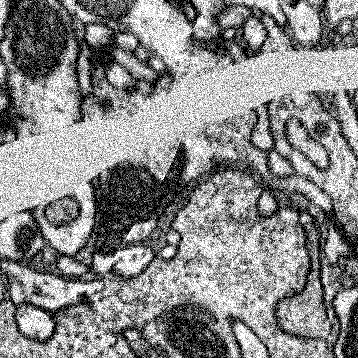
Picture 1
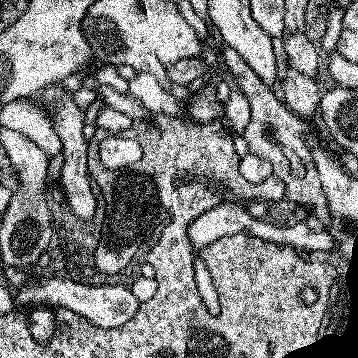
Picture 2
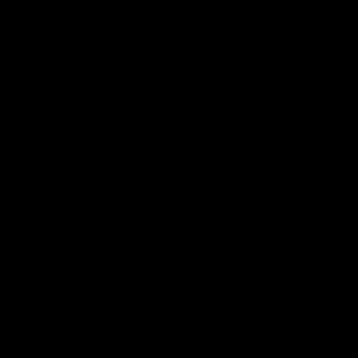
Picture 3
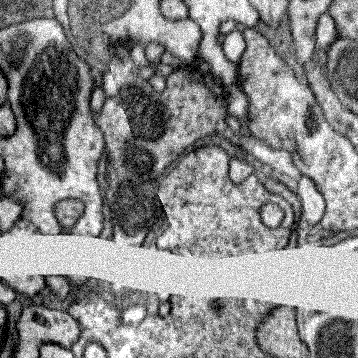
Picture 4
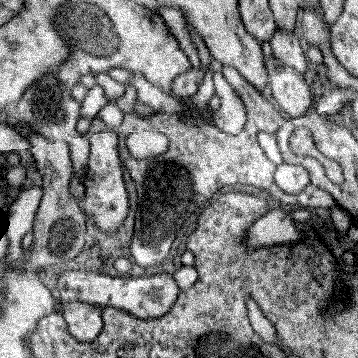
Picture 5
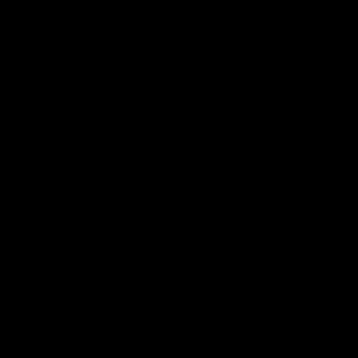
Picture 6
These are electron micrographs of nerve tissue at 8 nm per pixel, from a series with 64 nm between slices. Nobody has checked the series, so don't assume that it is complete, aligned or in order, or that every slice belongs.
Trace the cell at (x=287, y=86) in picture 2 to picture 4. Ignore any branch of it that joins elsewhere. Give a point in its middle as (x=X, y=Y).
(x=272, y=6)

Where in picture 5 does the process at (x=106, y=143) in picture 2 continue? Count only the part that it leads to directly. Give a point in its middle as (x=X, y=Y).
(x=143, y=142)

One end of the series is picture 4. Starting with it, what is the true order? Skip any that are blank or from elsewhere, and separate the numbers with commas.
4, 1, 5, 2

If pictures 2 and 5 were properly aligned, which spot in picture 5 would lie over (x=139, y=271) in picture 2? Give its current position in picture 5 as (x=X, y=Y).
(x=176, y=262)

